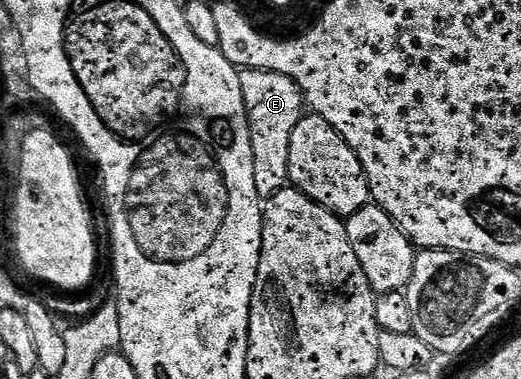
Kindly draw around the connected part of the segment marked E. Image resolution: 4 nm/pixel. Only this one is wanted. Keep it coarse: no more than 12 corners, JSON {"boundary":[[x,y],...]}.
{"boundary":[[245,69],[251,178],[268,197],[287,183],[301,91],[283,73]]}

